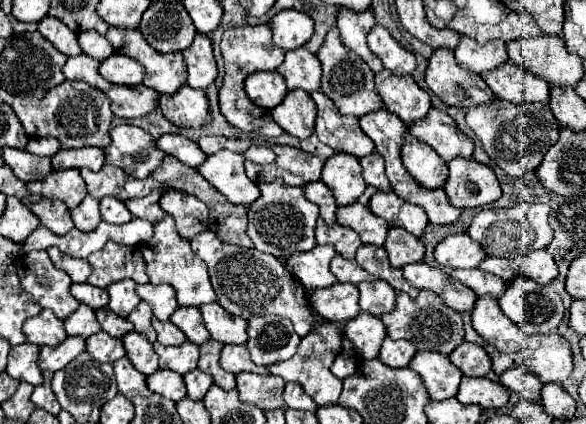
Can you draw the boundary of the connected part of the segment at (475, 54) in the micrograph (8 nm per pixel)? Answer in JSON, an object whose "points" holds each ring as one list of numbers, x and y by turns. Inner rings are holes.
{"points":[[461,36,461,42,455,48,455,60,461,68,485,76,487,72,503,66,509,60,509,56,505,50,505,42,501,40,493,40,489,44,477,44,475,40]]}

